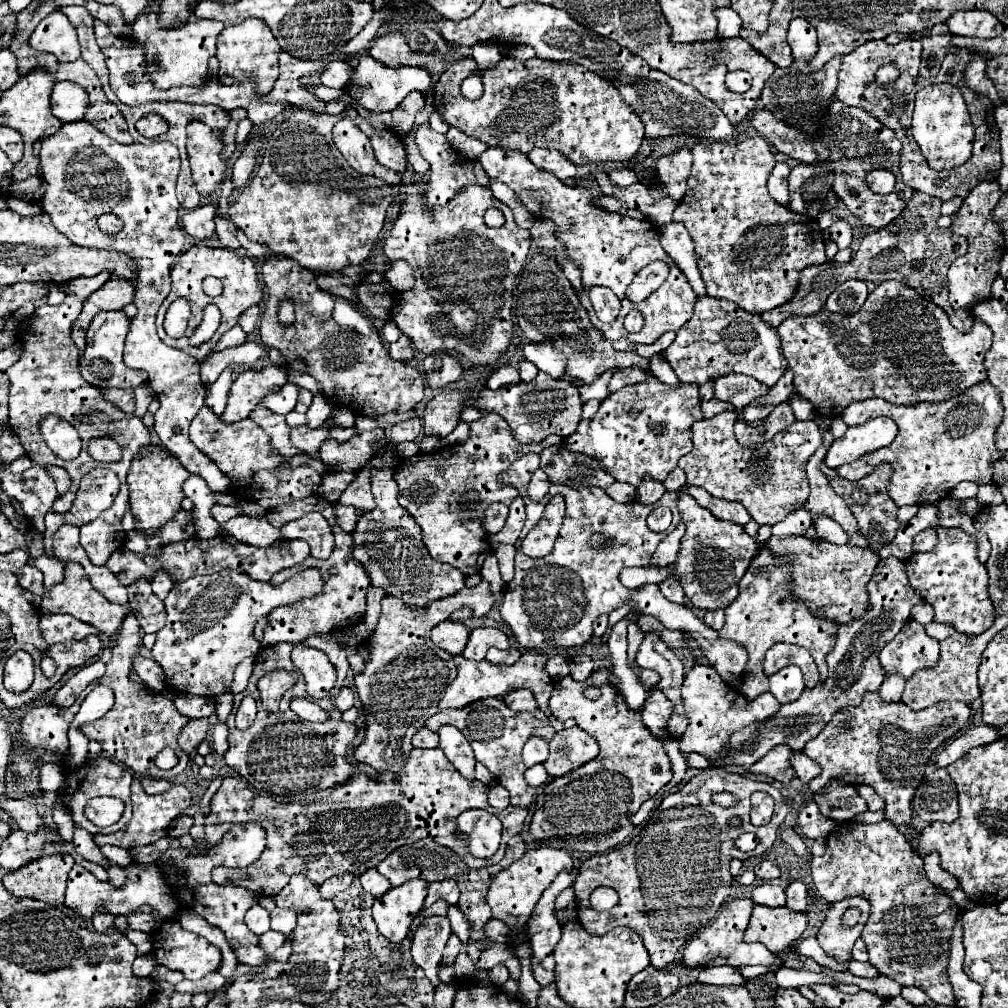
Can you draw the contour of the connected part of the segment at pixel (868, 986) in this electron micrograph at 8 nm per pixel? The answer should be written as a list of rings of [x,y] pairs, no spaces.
[[[854,975],[852,983],[860,985],[860,989],[864,989],[864,991],[876,993],[876,995],[882,997],[882,999],[898,997],[900,991],[902,991],[902,985],[900,985],[900,983],[896,983],[894,979],[884,977],[884,975],[878,975],[878,977],[874,977],[874,979],[862,979],[862,977],[856,977],[856,975]]]

